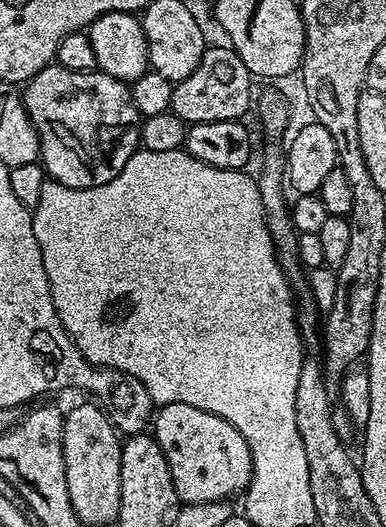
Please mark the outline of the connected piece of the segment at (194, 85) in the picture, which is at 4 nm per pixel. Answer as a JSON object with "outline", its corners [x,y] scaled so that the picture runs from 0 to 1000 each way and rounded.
{"outline":[[[578,87],[580,91],[531,89],[523,102],[523,118],[513,118],[513,133],[503,133],[503,140],[492,140],[492,148],[472,148],[453,154],[446,171],[446,203],[440,211],[456,218],[464,228],[477,230],[479,237],[495,239],[521,235],[523,231],[585,231],[588,228],[622,228],[642,213],[642,203],[655,203],[658,175],[653,182],[653,157],[658,146],[650,137],[637,133],[637,125],[627,118],[627,110],[617,110],[617,102],[598,87]]]}

